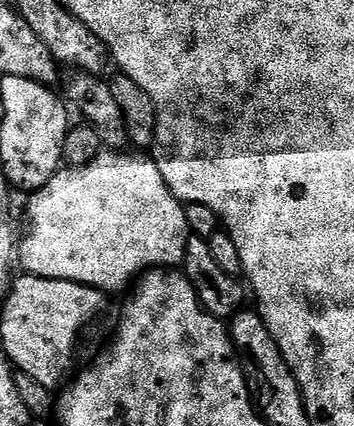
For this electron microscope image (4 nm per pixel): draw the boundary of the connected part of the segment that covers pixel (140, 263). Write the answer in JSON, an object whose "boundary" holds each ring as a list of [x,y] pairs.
{"boundary":[[[102,152],[90,164],[85,166],[74,166],[71,168],[61,168],[56,171],[56,175],[49,180],[42,189],[35,191],[28,202],[28,235],[21,237],[18,242],[18,262],[23,273],[42,276],[43,278],[53,278],[54,280],[70,280],[78,284],[92,286],[96,290],[111,292],[111,290],[124,290],[128,285],[131,287],[141,276],[150,270],[162,270],[165,268],[176,268],[181,265],[186,256],[186,244],[190,237],[188,225],[186,224],[185,203],[170,192],[166,180],[162,180],[162,172],[158,172],[156,163],[151,157],[140,152]]]}

